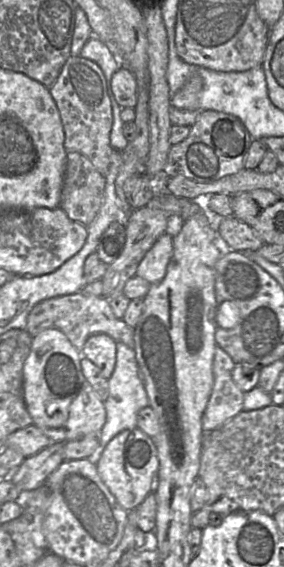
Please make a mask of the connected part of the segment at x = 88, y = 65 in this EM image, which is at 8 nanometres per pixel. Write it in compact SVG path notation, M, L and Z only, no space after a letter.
M71 55L49 90L60 112L67 153L78 152L84 155L97 171L106 177L114 149L110 143L113 125L112 104L104 72L96 62Z

